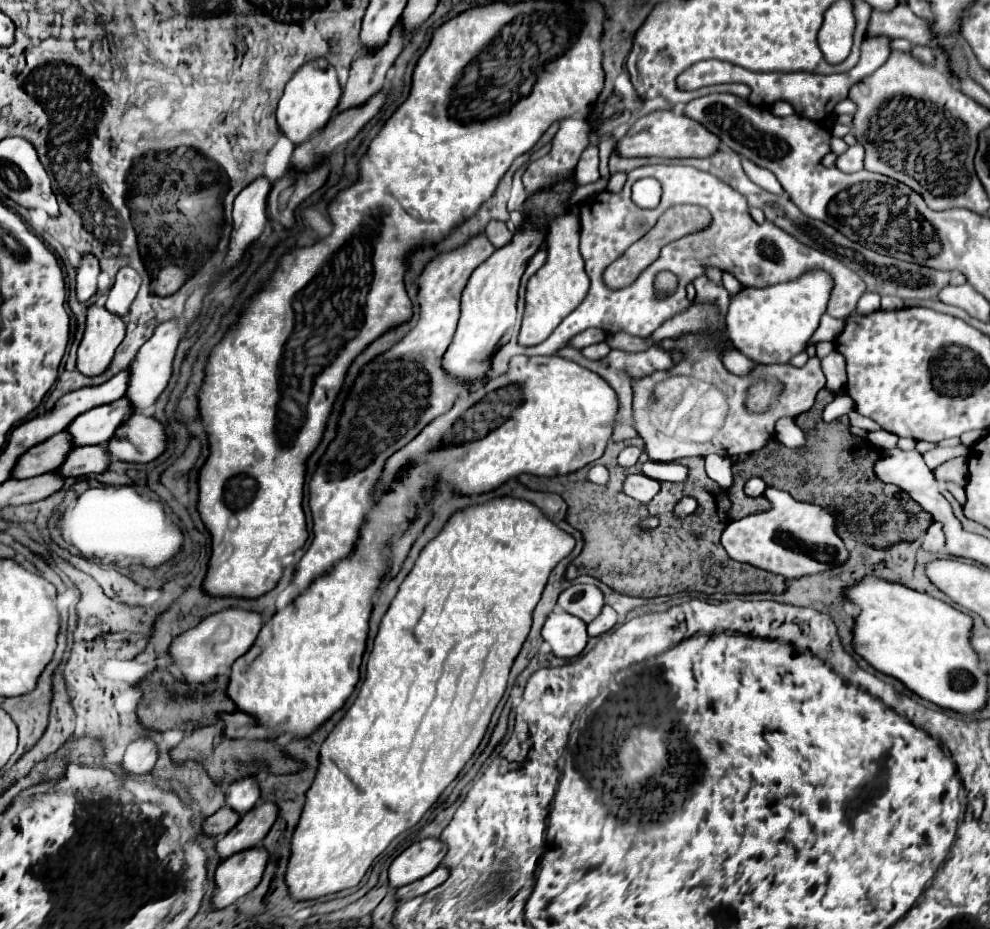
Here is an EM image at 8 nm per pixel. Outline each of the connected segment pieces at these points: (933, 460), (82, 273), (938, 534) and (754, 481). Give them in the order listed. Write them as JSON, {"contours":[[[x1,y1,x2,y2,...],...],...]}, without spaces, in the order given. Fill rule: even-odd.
{"contours":[[[959,444,959,446,955,446,955,448,935,448,935,450,929,450,929,452,923,454,923,458,925,458,925,462,929,464,929,468,933,470,937,464,943,464,943,462,947,462,947,460,951,460,951,458,967,456,967,452,969,452,969,450]],[[83,256,81,266,77,270,77,300,87,302,97,292,97,276,99,276,99,262,95,256]],[[931,524,927,530,927,540,923,544,925,550,931,552,939,552,945,546,945,534,943,534,943,526,941,524]],[[751,478,745,484,745,494,751,496,751,498,757,498,757,496,761,496,765,492,765,488,767,488,767,484,761,478]]]}

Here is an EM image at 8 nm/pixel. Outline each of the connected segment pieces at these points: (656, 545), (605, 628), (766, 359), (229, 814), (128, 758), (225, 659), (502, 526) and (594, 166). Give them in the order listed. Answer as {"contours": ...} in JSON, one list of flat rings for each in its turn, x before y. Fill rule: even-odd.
{"contours":[[[640,437,634,438,634,442,626,440,625,443,634,445,642,449,642,454,639,458,639,462,631,468,623,468,619,466,615,460,617,460,617,454,621,452,621,442,609,442,605,454,599,458,599,462,609,470,609,484,605,484,603,488,599,488,597,484,591,484,587,480,587,468,581,468,577,470,575,474,569,474,569,476,555,476,555,478,539,478,539,476,531,476,531,482,529,484,523,484,527,486,529,490,537,490,537,492,555,492,559,494,565,502,567,502,567,522,577,528,583,536,583,550,581,554,567,566,567,572,565,572,565,578,567,580,575,580,577,576,593,576,597,580,601,580,603,584,607,584,611,590,619,592,619,594,627,594,627,596,639,596,639,598,655,598,655,596,669,596,669,594,675,594,675,592,705,592,705,594,715,594,715,592,723,592,723,594,781,594,785,590,785,578,779,576,779,574,771,574,771,572,761,572,759,568,751,566,751,564,739,564,739,562,733,562,725,548,721,546,719,538,721,538,721,532,723,528,727,526,729,518,727,518,727,512,731,508,731,502,723,490,723,500,715,500,715,496,707,490,707,486,715,486,707,474,705,474,705,468,703,468,703,458,683,458,683,466,689,468,689,478,681,484,675,484,675,482,661,482,661,490,657,494,655,500,651,502,637,502,633,498,629,498,621,486,623,486,623,474,637,474,641,472,641,464,649,461,650,458,644,451,644,442],[681,498,695,498,697,500,697,510,693,514,689,514,687,518,677,518,673,514,673,508,675,504,681,500],[647,516,657,516,659,518,659,526,653,530,653,532,641,532,639,530,639,520,647,518],[707,578,717,578,717,586,711,588,707,586]],[[605,606,601,610,601,614,587,624,587,630,589,630,589,636,601,636,605,632,609,632,615,624,617,624,617,612,611,608,611,606]],[[807,270,799,280,789,280,783,284,773,284,767,288,747,288,741,286,737,294,731,294,731,304,727,310,727,322,731,328,731,342,749,358,761,364,785,364,791,356,805,350,807,340,819,326,821,314,827,310,827,300,833,290,833,278,825,270]],[[223,806,223,808,217,810,211,818,207,818,203,830,205,830,207,834,213,834,213,836,217,836,217,834,227,834,227,832,239,822,239,818,241,818,241,814,237,814,237,812,235,812,233,808,229,808,229,806]],[[137,738,127,746,121,766,127,774,145,774,153,770,157,758,159,758,157,744,151,738]],[[237,606,207,616,199,626,177,636,175,642,171,644,171,656,175,660,189,660,189,666,179,666,181,678,187,680,189,684,201,684,213,680,221,672,227,672,231,664,251,648,261,626,263,626,261,612,249,612]],[[511,496,489,500,481,506,471,506,463,512,457,512,443,528,443,532,433,538,423,552,419,554,413,570,405,578,405,582,399,586,397,596,393,598,387,614,381,620,381,628,375,638,375,646,367,660,367,676,361,684,361,690,357,694,357,700,351,704,347,714,337,722,337,726,331,730,331,734,325,738,321,746,321,758,319,758,319,772,307,792,307,802,303,808,303,816,297,824,297,830,293,834,291,842,291,860,287,866,285,882,289,886,289,894,293,900,315,900,327,894,335,894,347,888,353,888,361,882,373,860,391,844,395,836,405,832,407,828,415,826,421,816,435,804,435,800,441,796,441,792,457,778,461,768,467,764,467,760,473,756,477,746,481,744,485,730,489,726,489,720,499,704,499,700,505,694,509,670,513,666,513,660,517,658,529,630,531,630,531,612,535,604,539,602,539,596,547,584,547,578,551,570,571,554,575,548,575,538,567,532,559,530,551,520,545,518,545,514,525,502]],[[589,146,581,154,581,160,577,164,577,182,579,186,585,186,597,180,599,180,599,154,597,154,597,146]]]}

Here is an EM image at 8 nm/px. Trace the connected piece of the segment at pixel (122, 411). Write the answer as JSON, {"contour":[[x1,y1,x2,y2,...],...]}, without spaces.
{"contour":[[127,396,119,398,113,404,103,404,97,406,77,420,69,424,69,432,75,438,77,446,85,444,107,444,111,436,115,436,117,428,135,412,133,404,129,402]]}

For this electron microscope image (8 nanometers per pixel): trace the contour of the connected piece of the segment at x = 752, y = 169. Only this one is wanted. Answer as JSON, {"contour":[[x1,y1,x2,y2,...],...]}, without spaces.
{"contour":[[741,158,741,164,743,164,745,174,747,174,755,184,759,184,761,188,765,188,767,192,783,194,783,188,781,188,781,184,779,184,779,180,775,178,775,174,773,174,773,172,763,170,763,168,759,168,757,164,751,164,747,158]]}

